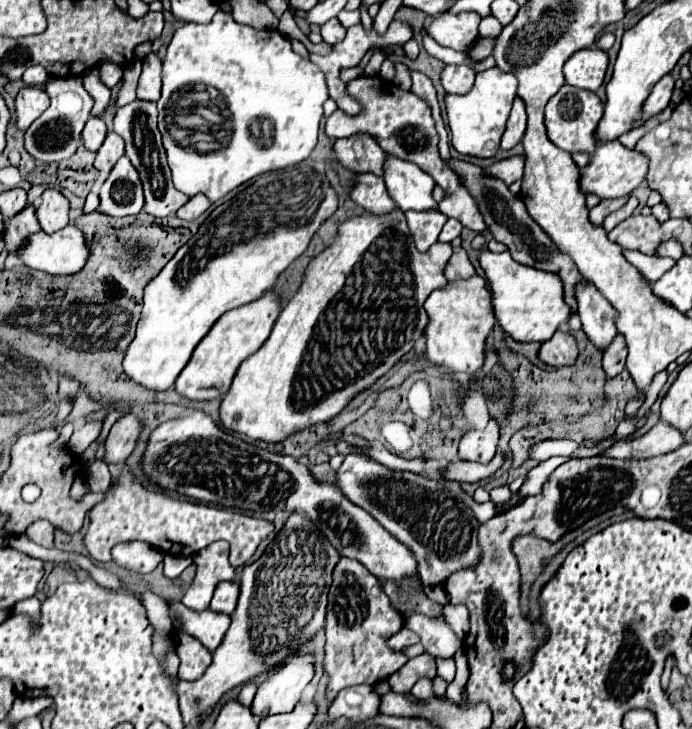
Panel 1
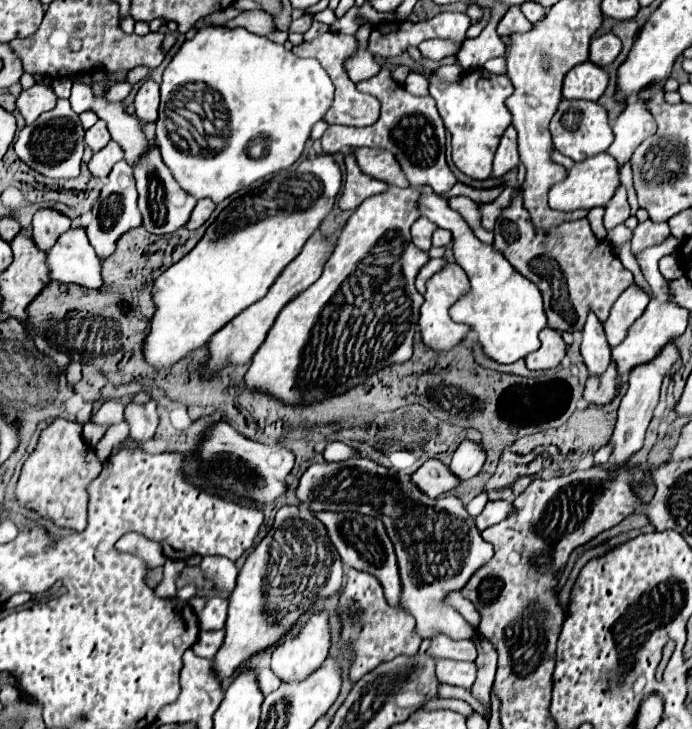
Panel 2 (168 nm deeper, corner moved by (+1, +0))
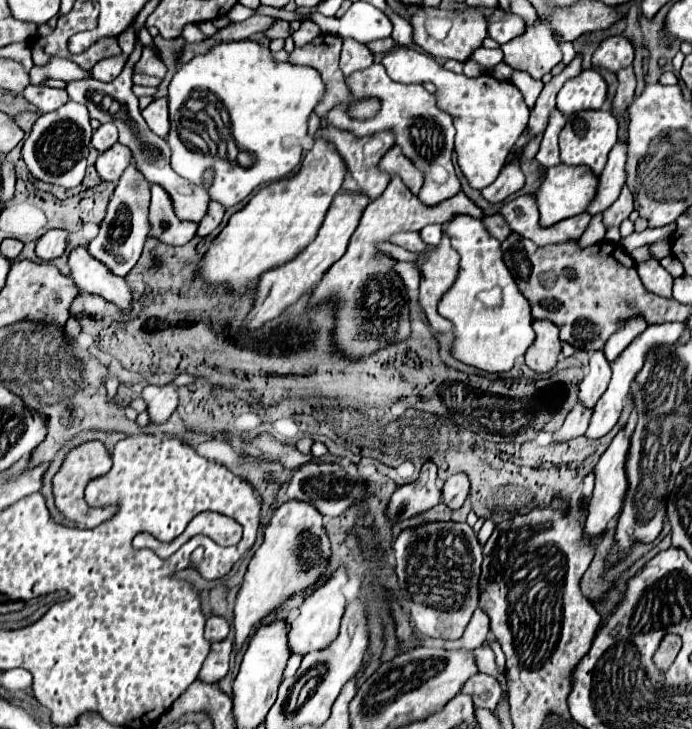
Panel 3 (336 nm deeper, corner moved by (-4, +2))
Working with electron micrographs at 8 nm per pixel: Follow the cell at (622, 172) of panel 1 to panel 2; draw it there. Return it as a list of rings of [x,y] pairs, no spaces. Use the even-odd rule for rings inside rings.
[[[608,152],[592,156],[584,162],[576,162],[574,168],[568,170],[566,180],[554,184],[548,192],[548,204],[554,210],[562,210],[562,212],[572,212],[578,208],[594,208],[594,206],[606,206],[606,202],[610,202],[614,190],[618,190],[620,186],[620,164],[616,162],[616,158],[612,158]]]

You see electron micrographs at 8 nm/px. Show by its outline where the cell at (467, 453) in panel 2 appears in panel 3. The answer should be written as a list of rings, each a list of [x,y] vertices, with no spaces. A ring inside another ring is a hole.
[[[459,472],[445,480],[445,484],[441,488],[441,502],[451,510],[459,510],[467,498],[467,494],[469,494],[469,478],[463,472]]]

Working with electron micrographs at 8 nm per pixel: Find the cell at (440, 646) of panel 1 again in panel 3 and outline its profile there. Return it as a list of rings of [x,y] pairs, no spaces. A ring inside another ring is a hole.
[[[481,672],[477,676],[471,676],[461,692],[471,694],[475,706],[489,708],[489,710],[495,710],[503,696],[503,688],[499,686],[499,682],[493,676],[487,676]]]

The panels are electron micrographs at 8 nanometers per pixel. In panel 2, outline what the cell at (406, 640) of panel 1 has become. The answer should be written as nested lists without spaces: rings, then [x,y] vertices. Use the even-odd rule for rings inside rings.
[[[370,458],[312,464],[300,478],[298,498],[308,504],[310,510],[378,516],[396,548],[402,576],[402,606],[416,618],[416,634],[420,634],[420,638],[432,638],[444,632],[454,640],[474,636],[476,630],[454,608],[442,606],[442,598],[450,590],[460,590],[470,576],[494,556],[494,548],[480,536],[474,518],[466,512],[460,498],[428,498],[412,486],[410,478],[400,480],[398,474]]]

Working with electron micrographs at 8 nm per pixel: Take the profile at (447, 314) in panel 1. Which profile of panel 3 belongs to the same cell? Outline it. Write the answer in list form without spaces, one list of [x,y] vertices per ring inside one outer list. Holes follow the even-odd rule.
[[[443,234],[441,244],[437,244],[421,264],[421,286],[419,286],[419,304],[427,314],[431,328],[437,332],[453,330],[453,324],[439,316],[437,302],[453,286],[459,270],[459,256],[449,246],[449,236]]]

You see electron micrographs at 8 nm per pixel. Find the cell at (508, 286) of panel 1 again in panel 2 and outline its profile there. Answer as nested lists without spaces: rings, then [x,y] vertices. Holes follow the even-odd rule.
[[[420,186],[418,190],[420,198],[416,202],[416,208],[420,210],[420,216],[452,232],[456,262],[466,270],[470,278],[470,292],[450,308],[452,320],[472,326],[472,330],[478,332],[478,342],[482,344],[484,352],[502,364],[516,362],[518,358],[526,358],[530,352],[538,350],[538,334],[548,326],[544,300],[538,286],[532,280],[516,274],[510,262],[498,250],[494,250],[494,246],[480,242],[464,218],[458,212],[450,210],[448,202],[430,186]]]

